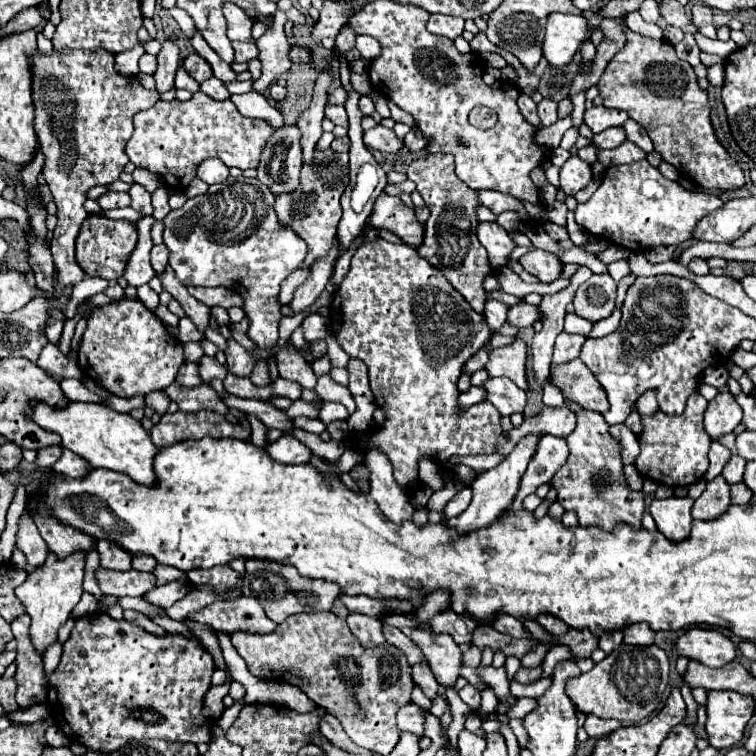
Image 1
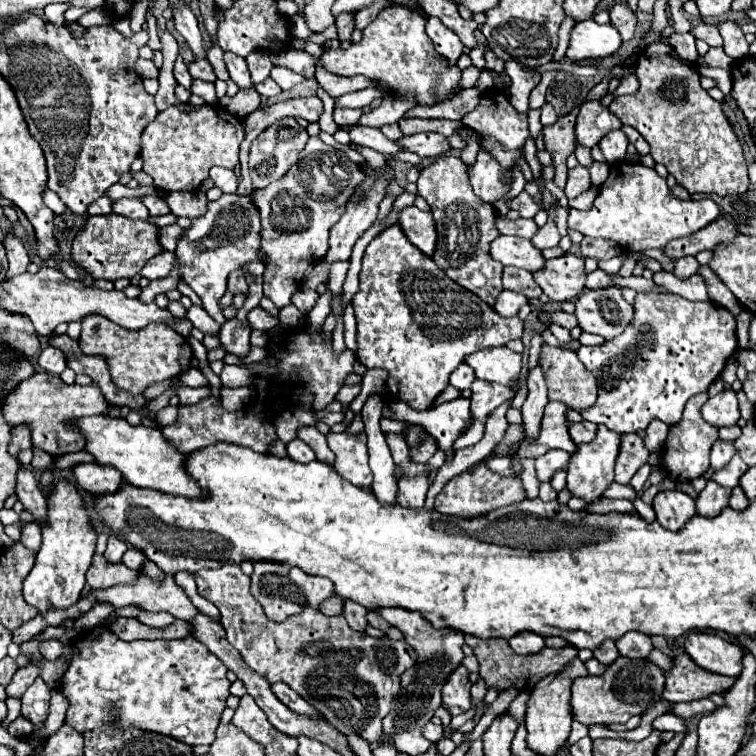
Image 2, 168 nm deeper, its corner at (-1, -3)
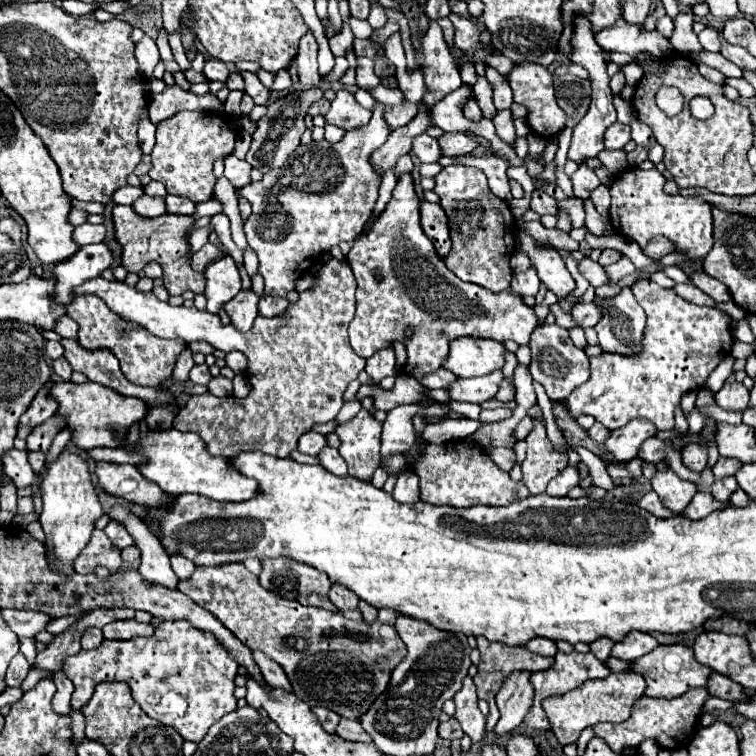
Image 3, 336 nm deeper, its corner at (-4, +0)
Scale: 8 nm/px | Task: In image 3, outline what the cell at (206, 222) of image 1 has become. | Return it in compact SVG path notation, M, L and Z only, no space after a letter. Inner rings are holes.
M221 257L209 263L203 275L205 275L207 311L219 313L223 303L227 303L241 291L241 277L235 261L231 257Z

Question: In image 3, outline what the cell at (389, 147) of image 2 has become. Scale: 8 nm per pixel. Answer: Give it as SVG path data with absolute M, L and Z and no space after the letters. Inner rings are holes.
M425 133L415 137L415 143L411 145L411 153L417 155L419 161L423 161L423 163L435 163L441 157L437 141Z

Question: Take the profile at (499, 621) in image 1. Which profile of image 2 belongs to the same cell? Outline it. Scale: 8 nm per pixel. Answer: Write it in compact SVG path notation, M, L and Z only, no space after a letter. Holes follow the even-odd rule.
M524 632L524 634L516 634L508 640L508 644L512 646L512 650L516 654L536 654L544 648L544 638L540 638L538 634L532 632Z

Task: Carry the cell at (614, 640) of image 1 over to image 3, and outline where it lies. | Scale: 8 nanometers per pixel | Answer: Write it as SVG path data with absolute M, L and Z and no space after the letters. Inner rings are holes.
M603 637L603 639L593 641L589 647L591 647L591 653L593 653L595 657L599 657L599 661L605 661L605 659L611 655L611 647L613 647L613 645L615 645L615 643L613 643L611 639Z

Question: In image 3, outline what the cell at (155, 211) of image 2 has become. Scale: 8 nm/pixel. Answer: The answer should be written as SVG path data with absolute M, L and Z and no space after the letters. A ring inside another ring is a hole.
M167 195L165 207L167 207L167 213L173 213L173 215L193 215L193 211L195 211L193 201L177 197L177 195Z

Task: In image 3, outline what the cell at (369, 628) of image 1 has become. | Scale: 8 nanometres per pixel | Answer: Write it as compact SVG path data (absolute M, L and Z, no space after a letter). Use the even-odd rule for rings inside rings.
M333 585L329 591L329 599L337 605L339 611L357 609L357 605L359 605L359 597L355 597L355 593L343 585Z

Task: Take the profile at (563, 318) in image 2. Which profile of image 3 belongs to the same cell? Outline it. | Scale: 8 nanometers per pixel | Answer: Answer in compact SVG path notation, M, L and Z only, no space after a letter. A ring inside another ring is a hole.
M577 303L571 309L571 315L573 315L573 321L579 327L583 327L583 329L593 327L599 321L599 317L601 317L601 313L599 313L599 309L597 309L595 303Z

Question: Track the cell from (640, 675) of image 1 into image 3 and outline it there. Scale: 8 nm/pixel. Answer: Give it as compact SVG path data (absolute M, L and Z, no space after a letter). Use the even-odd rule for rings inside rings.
M635 671L609 673L605 679L589 679L587 683L581 683L577 689L565 695L555 695L545 699L543 709L551 721L551 729L557 735L559 743L567 745L577 741L587 725L595 725L601 721L609 723L625 721L631 715L631 707L635 705L635 701L645 695L645 687L647 687L645 679Z

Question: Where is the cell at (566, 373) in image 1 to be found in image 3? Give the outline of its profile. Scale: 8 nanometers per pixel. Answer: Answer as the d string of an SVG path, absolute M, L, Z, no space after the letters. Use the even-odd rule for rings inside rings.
M543 325L531 333L529 347L533 355L529 371L533 379L545 387L551 401L563 401L565 397L571 395L575 387L579 387L589 379L589 357L585 355L583 349L573 345L567 329L559 325Z

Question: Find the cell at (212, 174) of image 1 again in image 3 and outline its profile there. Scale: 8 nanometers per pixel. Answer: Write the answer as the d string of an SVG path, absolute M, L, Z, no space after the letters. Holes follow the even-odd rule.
M229 155L229 159L225 159L225 173L223 175L231 181L231 185L235 189L251 183L249 171L251 171L251 165L247 161L239 161L235 155Z

